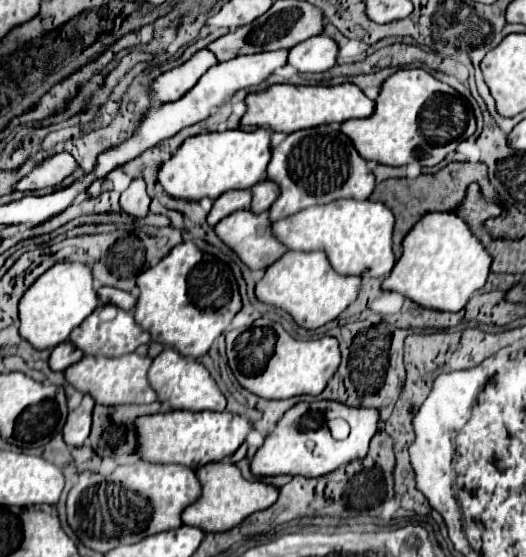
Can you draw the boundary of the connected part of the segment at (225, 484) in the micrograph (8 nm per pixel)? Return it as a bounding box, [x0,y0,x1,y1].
[183,462,279,532]

